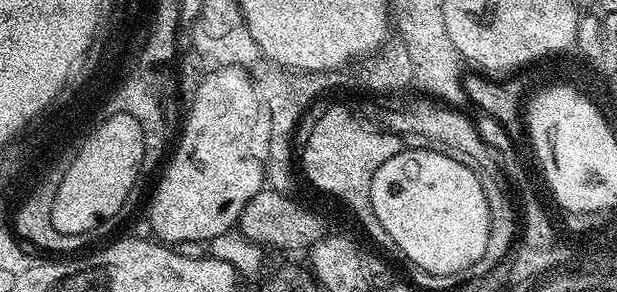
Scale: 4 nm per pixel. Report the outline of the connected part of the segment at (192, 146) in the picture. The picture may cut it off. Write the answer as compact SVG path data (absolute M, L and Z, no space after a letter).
M227 64L220 67L220 70L215 70L212 74L211 71L204 73L203 82L197 88L195 98L189 102L191 111L188 114L186 111L185 121L178 135L179 147L176 148L171 163L170 158L166 163L167 171L164 172L163 179L156 184L155 195L151 198L150 233L164 244L185 241L210 243L213 238L221 236L238 223L249 200L265 186L265 179L259 175L259 166L256 166L255 158L252 158L246 144L246 136L253 128L253 118L256 115L251 85L247 84L243 74L232 70Z

